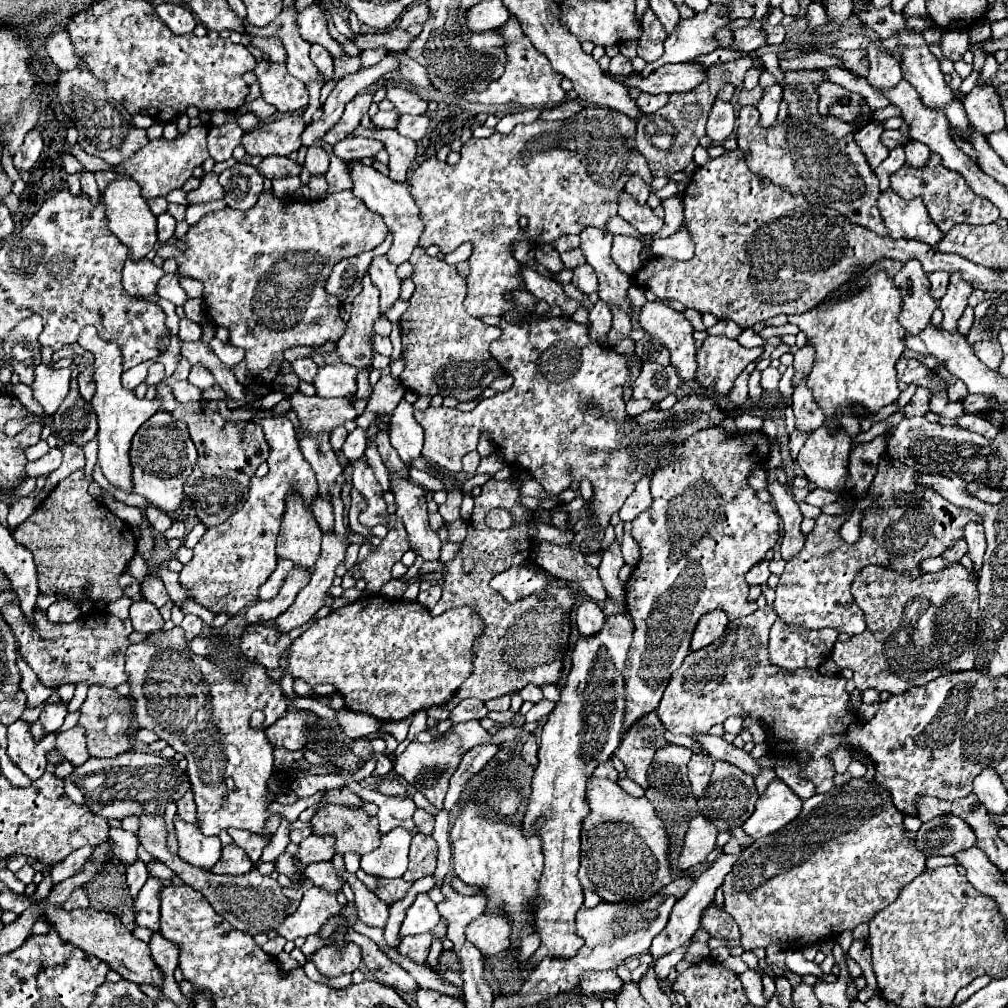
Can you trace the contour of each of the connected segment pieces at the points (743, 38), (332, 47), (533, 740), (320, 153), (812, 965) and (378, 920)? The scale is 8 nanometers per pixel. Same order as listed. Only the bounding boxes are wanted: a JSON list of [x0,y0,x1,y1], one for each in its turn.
[[733,27,765,55],[297,3,343,59],[521,735,539,767],[305,147,329,175],[785,949,836,982],[343,871,389,927]]

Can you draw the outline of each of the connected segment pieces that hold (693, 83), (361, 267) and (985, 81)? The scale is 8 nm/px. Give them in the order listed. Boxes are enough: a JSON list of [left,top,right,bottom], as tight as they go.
[[621,63,705,95],[325,232,392,301],[977,55,999,85]]

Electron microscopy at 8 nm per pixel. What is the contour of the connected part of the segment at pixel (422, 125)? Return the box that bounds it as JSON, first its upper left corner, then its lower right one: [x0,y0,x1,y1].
[397,115,431,141]

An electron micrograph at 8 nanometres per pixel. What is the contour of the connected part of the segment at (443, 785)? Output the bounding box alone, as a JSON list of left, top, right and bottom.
[395,721,501,809]

